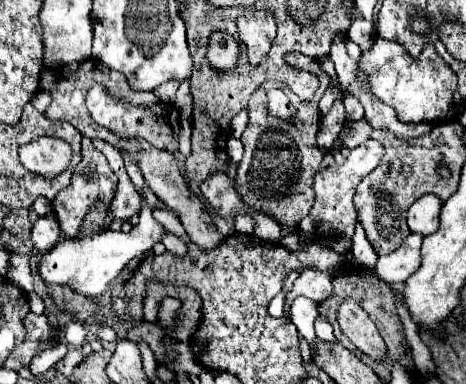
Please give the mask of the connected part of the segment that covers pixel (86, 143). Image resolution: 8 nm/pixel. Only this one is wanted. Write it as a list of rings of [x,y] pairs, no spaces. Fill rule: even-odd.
[[[84,138],[82,140],[82,162],[76,166],[76,170],[72,174],[70,186],[64,188],[64,190],[60,190],[60,194],[52,202],[56,218],[58,218],[64,234],[68,234],[70,238],[74,238],[78,234],[80,222],[84,220],[84,214],[90,210],[92,202],[96,198],[108,198],[108,204],[110,204],[110,200],[114,198],[114,194],[116,194],[116,176],[114,176],[112,168],[108,166],[106,156],[102,152],[98,152],[88,138]]]

